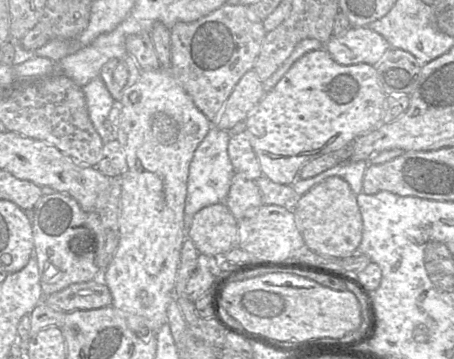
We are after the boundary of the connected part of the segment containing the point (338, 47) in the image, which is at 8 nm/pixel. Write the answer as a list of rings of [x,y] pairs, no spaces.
[[[367,26],[349,27],[340,36],[332,36],[324,47],[341,65],[377,65],[390,49],[386,39]]]

